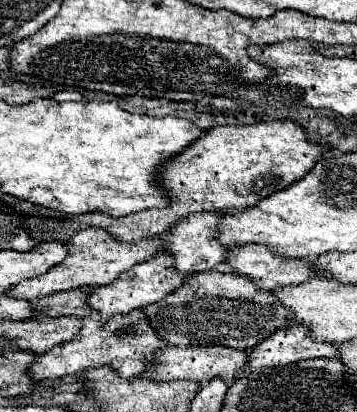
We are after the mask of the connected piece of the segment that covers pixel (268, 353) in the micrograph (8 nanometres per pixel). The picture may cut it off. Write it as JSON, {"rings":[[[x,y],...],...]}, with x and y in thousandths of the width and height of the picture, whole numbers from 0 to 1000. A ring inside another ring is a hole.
{"rings":[[[815,786],[804,796],[776,801],[765,816],[742,820],[714,840],[697,859],[697,879],[686,883],[692,903],[793,888],[866,869],[944,869],[950,835],[933,830],[888,830],[866,811],[866,791]]]}

